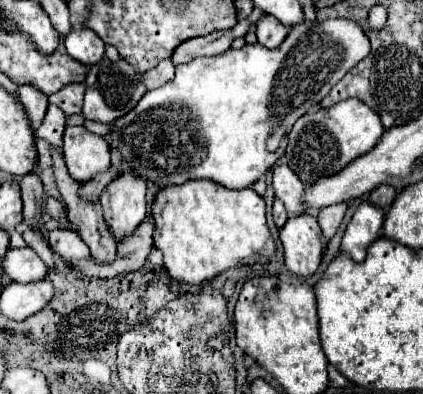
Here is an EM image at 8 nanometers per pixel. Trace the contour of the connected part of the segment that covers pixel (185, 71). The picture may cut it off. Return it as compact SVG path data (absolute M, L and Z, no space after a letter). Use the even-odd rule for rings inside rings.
M328 19L326 25L316 23L308 33L302 33L300 23L290 29L288 37L276 49L246 43L242 49L228 49L216 57L200 57L192 63L178 65L176 77L170 83L148 91L126 117L112 123L110 145L120 149L122 159L136 175L154 181L158 187L178 185L190 179L212 179L228 189L252 187L284 155L288 131L296 119L318 105L370 53L368 37L364 33L346 33L346 23L346 19Z

